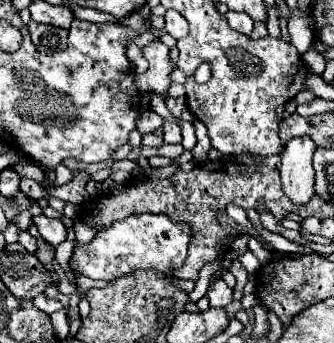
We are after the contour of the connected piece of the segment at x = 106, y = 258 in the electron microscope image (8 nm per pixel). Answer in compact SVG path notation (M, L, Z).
M134 214L96 234L90 244L76 244L72 252L72 268L90 278L102 278L106 282L112 282L114 278L130 274L138 268L156 268L172 276L172 270L184 264L188 242L190 232L186 224L174 224L164 214Z

